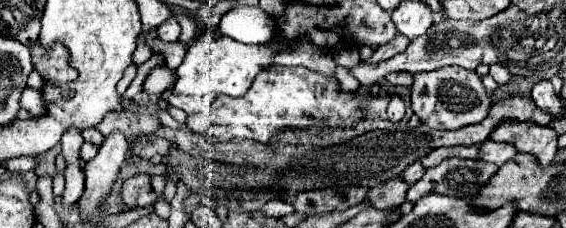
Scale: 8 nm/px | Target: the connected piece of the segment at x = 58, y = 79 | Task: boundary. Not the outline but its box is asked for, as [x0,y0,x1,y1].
[30,41,78,87]

